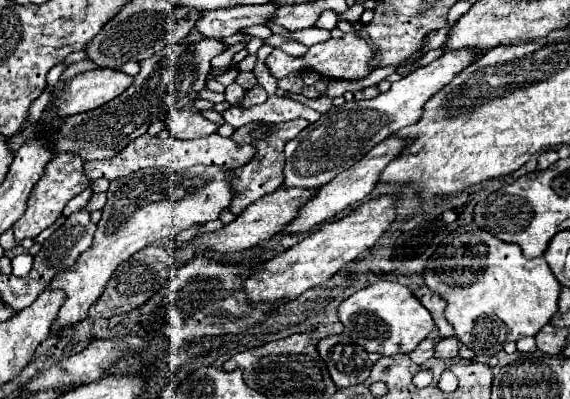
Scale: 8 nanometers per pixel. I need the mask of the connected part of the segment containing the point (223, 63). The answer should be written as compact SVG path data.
M244 42L242 44L234 44L228 52L224 52L224 54L220 54L220 56L216 56L216 60L212 60L212 70L220 70L220 72L226 72L228 68L230 68L230 60L232 60L232 56L236 54L236 52L240 52L244 48Z

